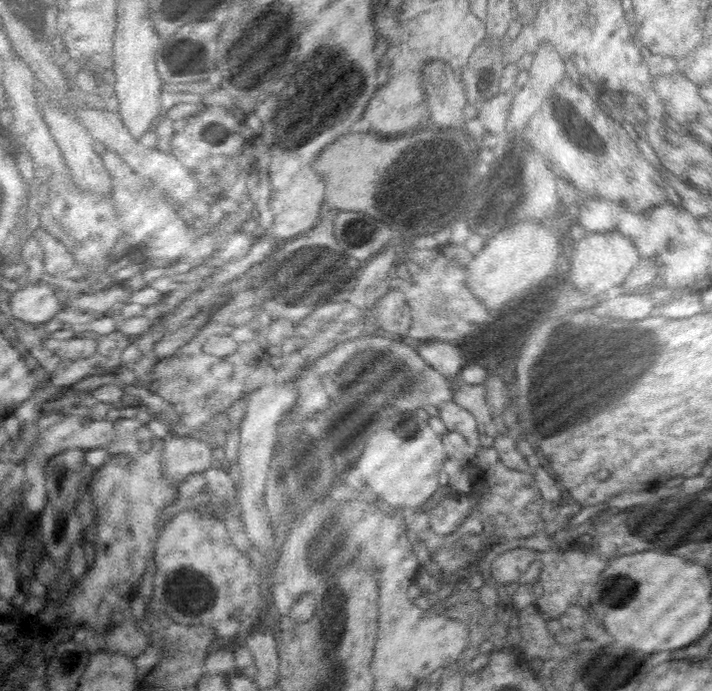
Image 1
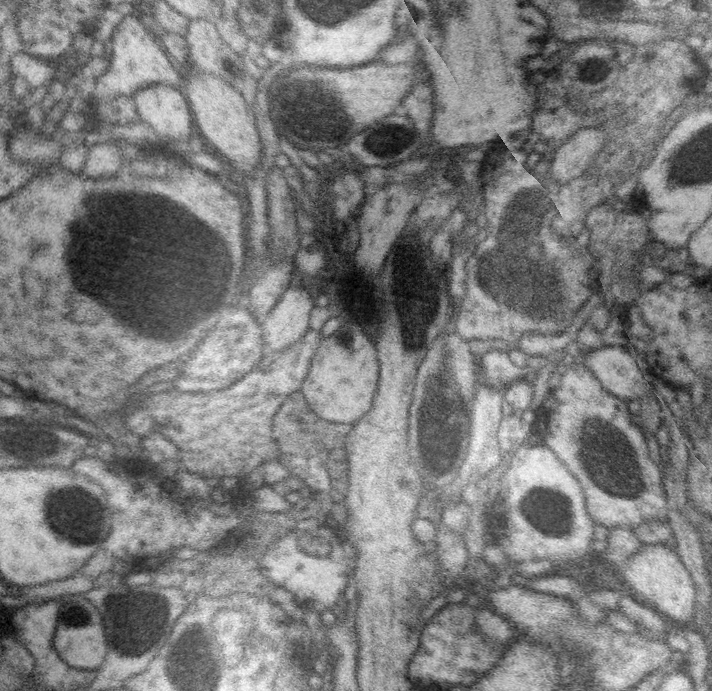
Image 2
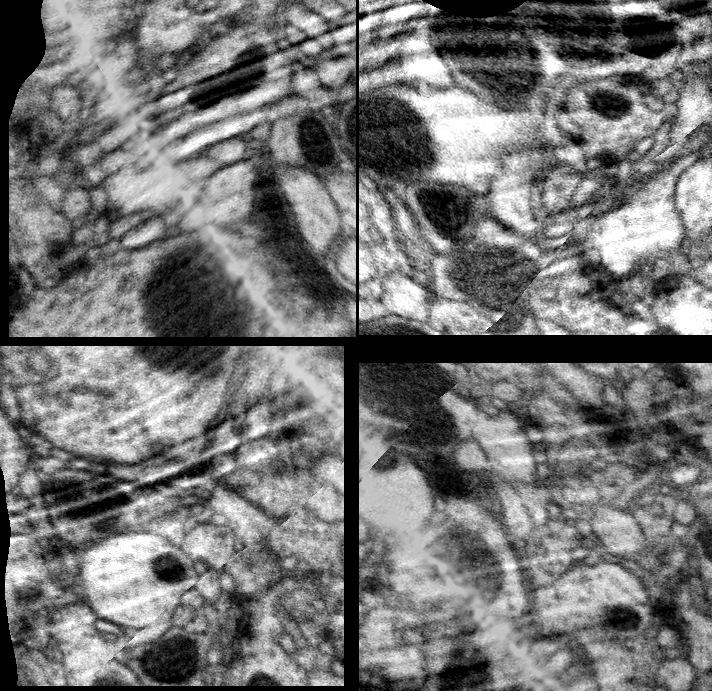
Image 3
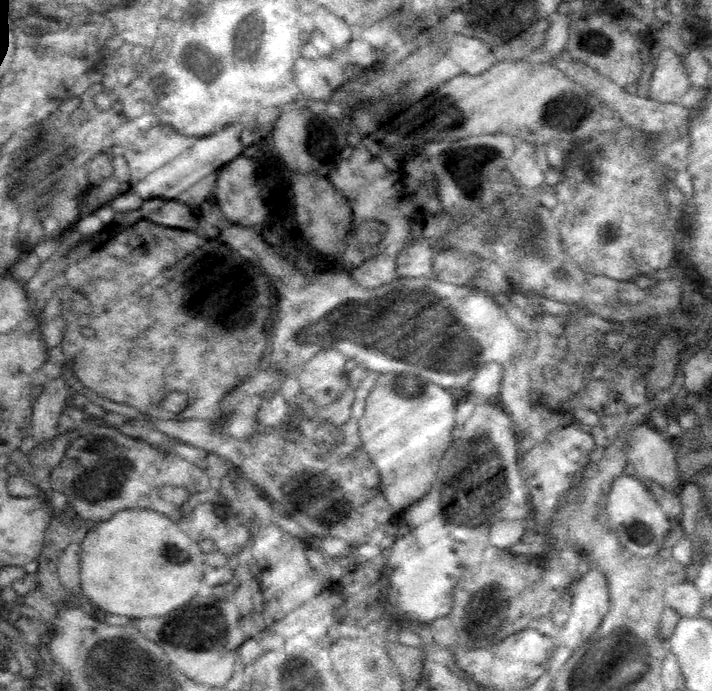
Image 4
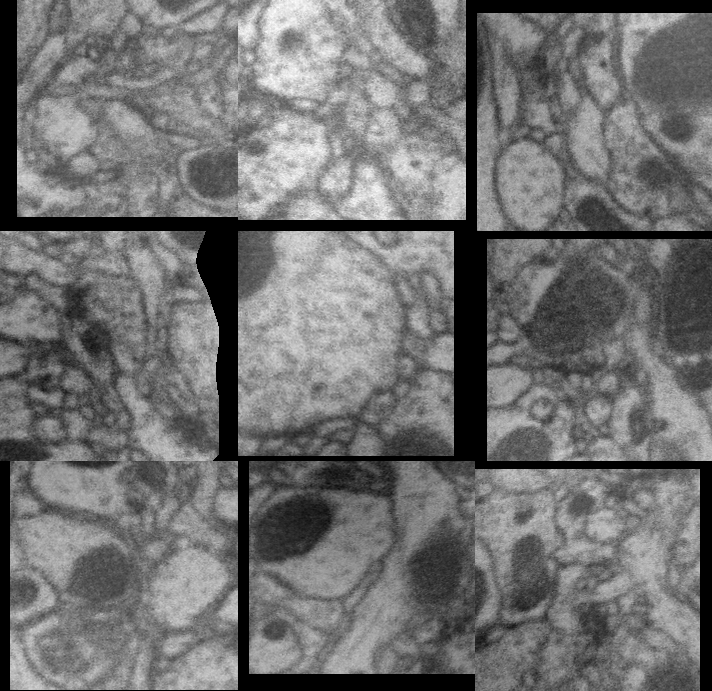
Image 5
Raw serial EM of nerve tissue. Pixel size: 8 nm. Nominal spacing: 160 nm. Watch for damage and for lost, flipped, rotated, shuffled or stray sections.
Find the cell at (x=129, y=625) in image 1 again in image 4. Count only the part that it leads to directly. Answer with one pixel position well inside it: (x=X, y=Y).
(x=683, y=597)

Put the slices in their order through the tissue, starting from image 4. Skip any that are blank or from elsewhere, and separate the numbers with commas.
4, 3, 1, 2, 5

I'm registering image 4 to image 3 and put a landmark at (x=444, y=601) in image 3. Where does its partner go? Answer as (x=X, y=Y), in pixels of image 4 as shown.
(x=456, y=544)

